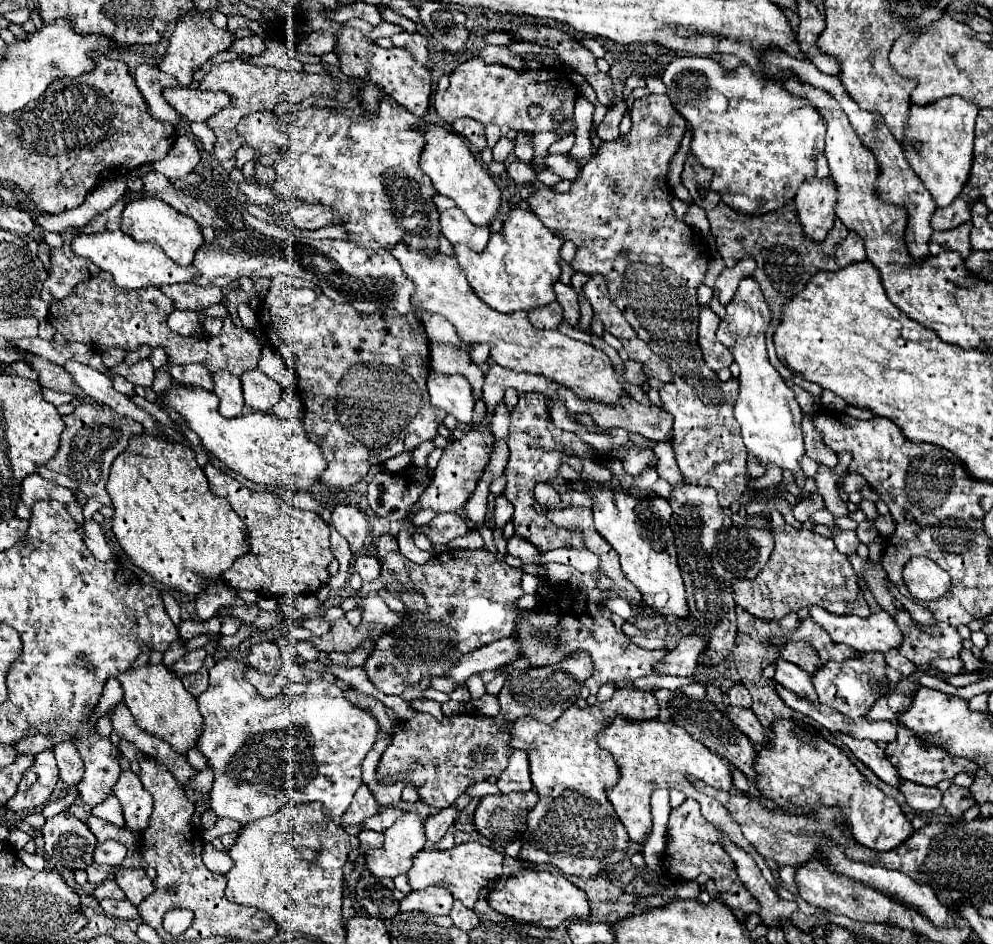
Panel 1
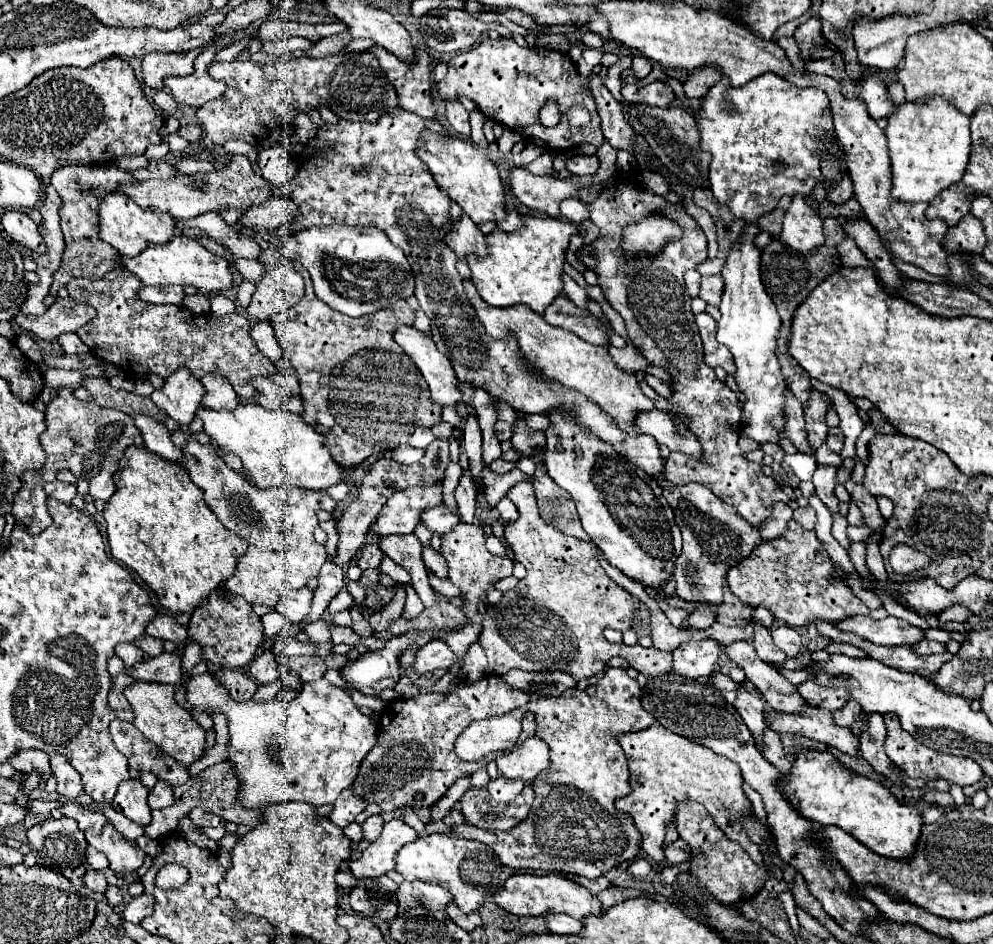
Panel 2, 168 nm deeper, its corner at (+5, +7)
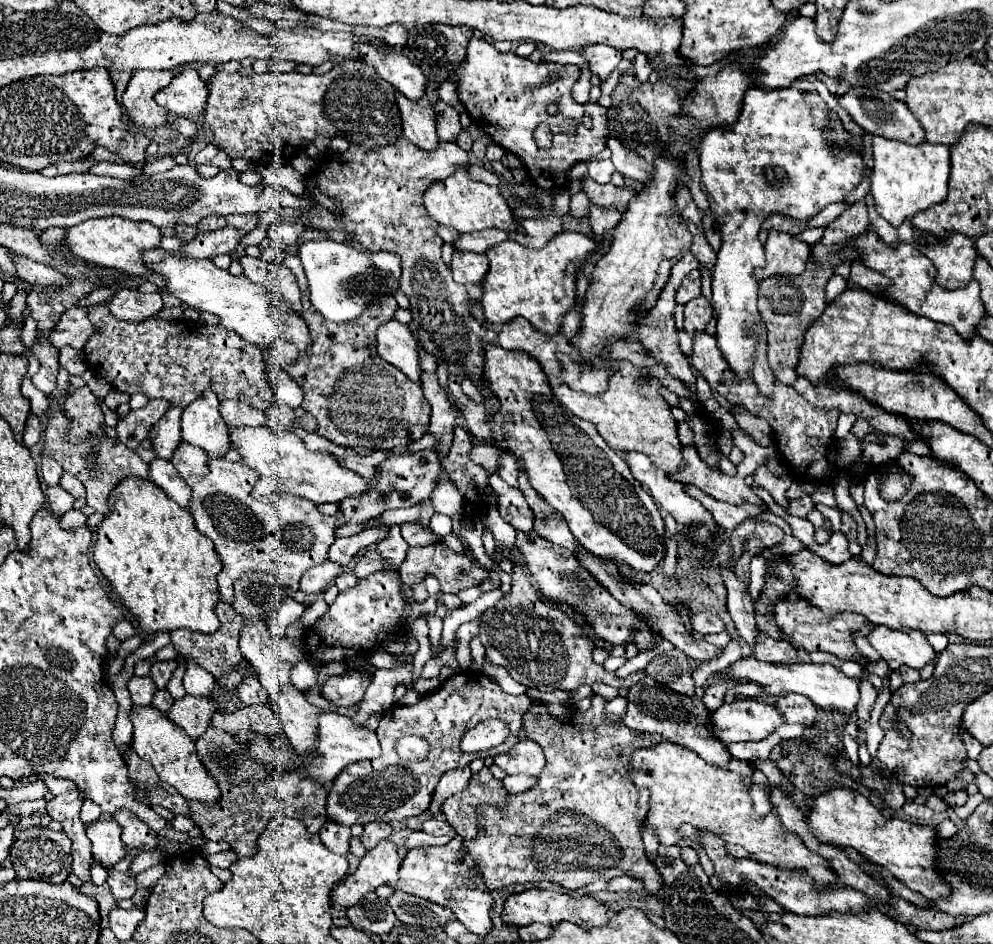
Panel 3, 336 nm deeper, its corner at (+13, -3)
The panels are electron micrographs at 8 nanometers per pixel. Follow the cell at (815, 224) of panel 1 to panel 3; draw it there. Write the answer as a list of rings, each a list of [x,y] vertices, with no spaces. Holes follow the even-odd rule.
[[[771,230],[765,242],[765,260],[767,264],[753,272],[757,282],[765,280],[765,276],[797,276],[807,266],[809,246],[791,234]]]

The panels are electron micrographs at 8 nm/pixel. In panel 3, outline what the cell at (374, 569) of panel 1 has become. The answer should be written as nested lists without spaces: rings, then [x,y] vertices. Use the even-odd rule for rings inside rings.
[[[371,548],[359,558],[359,562],[355,566],[355,574],[357,574],[357,578],[365,578],[365,576],[369,576],[369,574],[373,574],[377,570],[385,570],[385,568],[387,568],[385,560],[379,556],[377,550]]]

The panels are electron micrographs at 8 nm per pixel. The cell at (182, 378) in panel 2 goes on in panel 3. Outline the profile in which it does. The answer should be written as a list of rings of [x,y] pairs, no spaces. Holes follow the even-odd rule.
[[[173,406],[169,408],[169,412],[149,430],[149,440],[153,444],[153,452],[155,458],[161,460],[171,460],[175,448],[181,442],[181,412],[183,408]]]

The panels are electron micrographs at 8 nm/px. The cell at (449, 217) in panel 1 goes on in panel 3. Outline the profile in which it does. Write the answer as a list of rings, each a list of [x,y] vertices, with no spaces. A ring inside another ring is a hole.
[[[455,252],[451,260],[451,272],[453,280],[463,284],[469,292],[471,302],[481,300],[481,282],[489,270],[489,262],[485,254],[473,254],[473,252]]]

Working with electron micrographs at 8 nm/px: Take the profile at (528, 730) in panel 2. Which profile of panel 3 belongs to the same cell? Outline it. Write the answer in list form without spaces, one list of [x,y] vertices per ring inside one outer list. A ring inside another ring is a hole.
[[[457,672],[449,676],[449,680],[445,680],[435,692],[423,696],[417,704],[389,708],[389,712],[383,714],[377,728],[377,738],[381,742],[383,754],[375,760],[359,760],[357,764],[349,764],[349,768],[345,768],[345,772],[341,772],[337,780],[333,780],[333,788],[329,790],[327,796],[327,818],[337,824],[353,826],[353,824],[367,824],[369,820],[399,822],[423,814],[429,808],[437,780],[447,770],[465,768],[469,766],[471,760],[477,758],[483,760],[490,756],[493,758],[496,754],[509,750],[517,742],[517,732],[523,722],[523,714],[531,708],[531,704],[533,702],[525,694],[511,696],[503,692],[483,672]],[[487,718],[499,718],[509,724],[507,742],[501,744],[499,748],[491,749],[491,753],[481,751],[463,754],[459,750],[463,734]],[[407,734],[415,734],[415,736],[407,736]],[[419,736],[425,740],[421,740]],[[429,744],[431,744],[431,752],[429,752]],[[399,756],[407,762],[417,762],[417,760],[423,762],[405,764],[403,760],[399,760]]]

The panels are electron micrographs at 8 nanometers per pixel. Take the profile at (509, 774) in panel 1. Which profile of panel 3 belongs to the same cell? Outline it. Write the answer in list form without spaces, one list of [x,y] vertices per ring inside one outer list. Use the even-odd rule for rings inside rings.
[[[533,740],[517,742],[509,752],[499,754],[493,760],[507,774],[531,774],[531,776],[539,776],[543,766],[545,766],[543,750]]]

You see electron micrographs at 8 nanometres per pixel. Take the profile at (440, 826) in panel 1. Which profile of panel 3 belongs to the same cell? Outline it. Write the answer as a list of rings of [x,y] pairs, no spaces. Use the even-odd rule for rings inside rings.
[[[455,768],[453,772],[445,772],[445,776],[441,776],[431,806],[429,806],[429,814],[431,816],[439,816],[441,814],[441,804],[447,796],[453,796],[457,792],[463,792],[465,786],[469,784],[471,778],[471,770],[469,768]]]

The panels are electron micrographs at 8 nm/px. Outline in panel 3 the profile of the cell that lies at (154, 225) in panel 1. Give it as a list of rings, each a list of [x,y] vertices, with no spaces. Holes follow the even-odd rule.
[[[119,216],[85,220],[77,226],[67,228],[67,234],[65,234],[65,246],[75,256],[79,256],[87,262],[99,264],[99,266],[115,268],[125,274],[145,277],[152,275],[152,272],[141,262],[141,256],[145,250],[157,248],[159,240],[161,240],[161,230],[153,228],[153,224],[137,224],[133,220],[121,220]]]

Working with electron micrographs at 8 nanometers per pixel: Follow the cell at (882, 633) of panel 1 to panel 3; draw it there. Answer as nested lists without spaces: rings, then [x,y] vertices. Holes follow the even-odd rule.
[[[877,626],[867,638],[871,646],[881,654],[881,658],[891,666],[891,670],[897,670],[899,666],[921,670],[937,656],[937,652],[927,642],[927,636],[917,630],[907,634],[887,626]]]

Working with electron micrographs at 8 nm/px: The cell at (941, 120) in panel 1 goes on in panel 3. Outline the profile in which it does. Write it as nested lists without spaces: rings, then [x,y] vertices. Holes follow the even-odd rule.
[[[881,136],[873,138],[873,174],[871,174],[871,196],[875,210],[893,226],[901,226],[903,220],[911,220],[917,212],[923,212],[947,196],[949,182],[949,146],[923,142],[919,146],[907,146],[897,140]]]

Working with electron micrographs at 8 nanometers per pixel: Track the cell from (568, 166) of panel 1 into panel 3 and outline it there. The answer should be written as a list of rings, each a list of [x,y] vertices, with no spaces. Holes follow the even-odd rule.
[[[593,158],[589,162],[589,176],[593,180],[597,180],[599,184],[607,184],[613,174],[615,174],[615,168],[613,168],[611,160],[597,160],[597,158]]]

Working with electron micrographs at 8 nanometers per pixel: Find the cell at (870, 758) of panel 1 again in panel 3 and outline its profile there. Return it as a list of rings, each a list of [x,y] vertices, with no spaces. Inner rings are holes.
[[[735,700],[731,704],[721,704],[715,712],[709,714],[707,726],[713,730],[713,736],[723,742],[725,746],[731,742],[749,742],[749,740],[763,740],[767,738],[777,726],[781,724],[781,714],[775,706],[761,704],[755,700]]]

